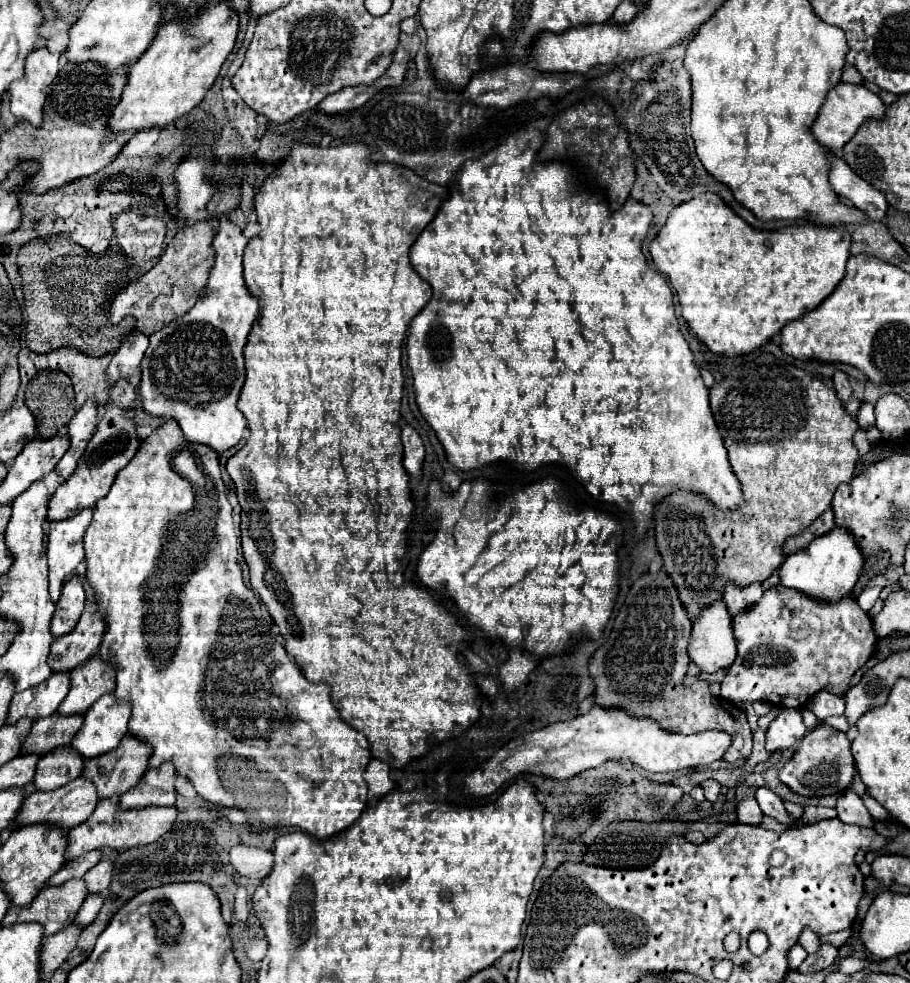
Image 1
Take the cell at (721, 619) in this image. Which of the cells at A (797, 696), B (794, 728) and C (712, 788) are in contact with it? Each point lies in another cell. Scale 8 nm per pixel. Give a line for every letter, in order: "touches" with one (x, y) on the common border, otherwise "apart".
A: touches (736, 643)
B: apart
C: apart

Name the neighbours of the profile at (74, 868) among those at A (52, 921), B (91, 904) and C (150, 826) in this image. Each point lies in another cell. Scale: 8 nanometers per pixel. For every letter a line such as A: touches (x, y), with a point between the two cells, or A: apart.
A: touches (65, 882)
B: apart
C: touches (84, 854)

